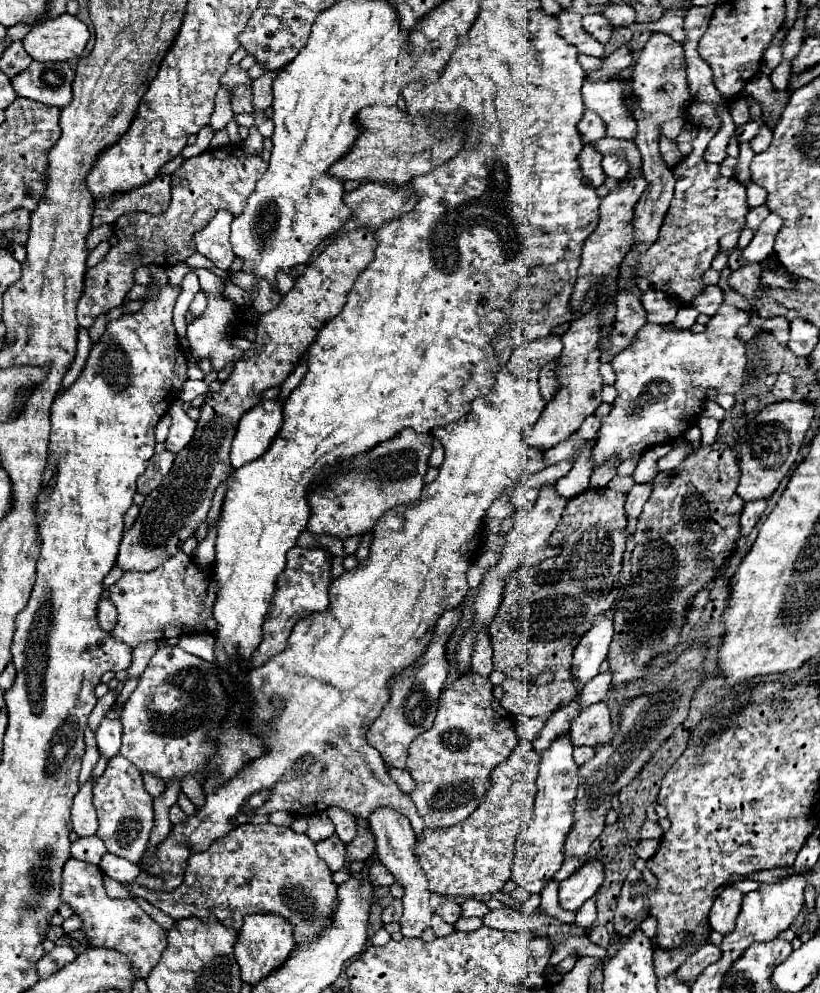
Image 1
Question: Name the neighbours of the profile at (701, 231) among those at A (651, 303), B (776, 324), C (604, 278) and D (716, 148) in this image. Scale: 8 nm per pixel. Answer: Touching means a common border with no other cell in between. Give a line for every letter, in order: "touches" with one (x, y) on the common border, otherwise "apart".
A: touches (666, 294)
B: apart
C: touches (620, 269)
D: touches (712, 138)

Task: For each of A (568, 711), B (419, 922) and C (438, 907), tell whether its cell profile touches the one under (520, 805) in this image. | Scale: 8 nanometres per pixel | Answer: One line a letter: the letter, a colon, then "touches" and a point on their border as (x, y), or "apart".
A: touches (534, 749)
B: touches (420, 865)
C: touches (441, 895)

